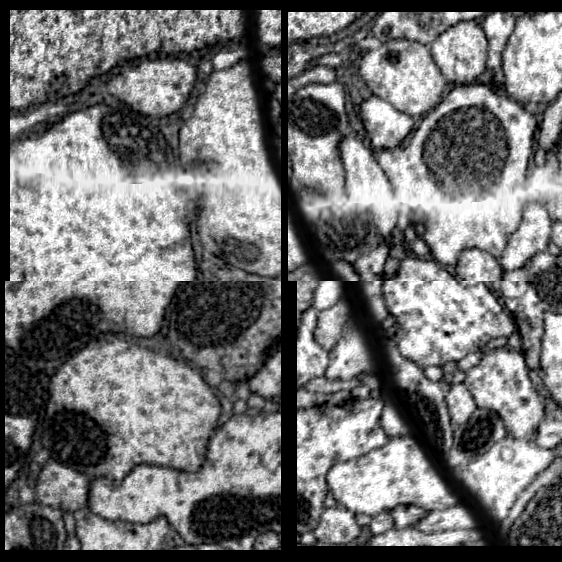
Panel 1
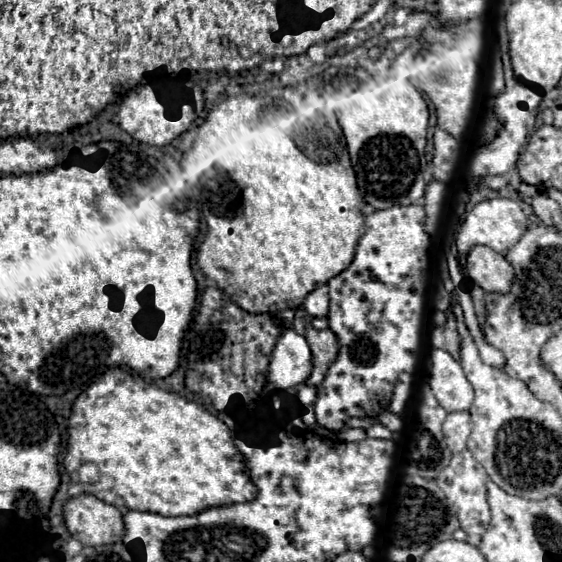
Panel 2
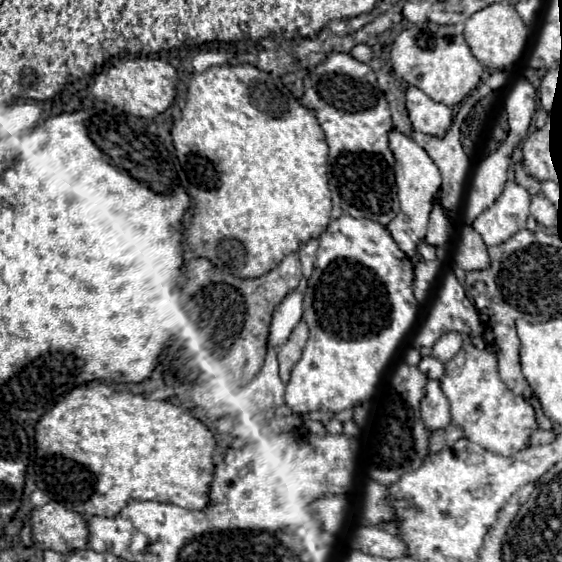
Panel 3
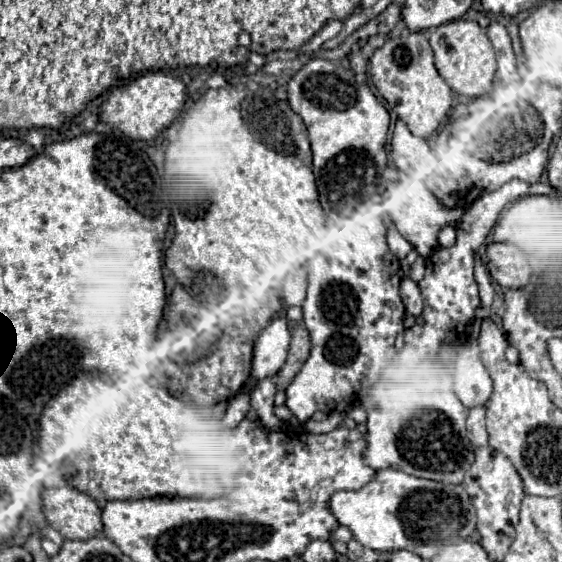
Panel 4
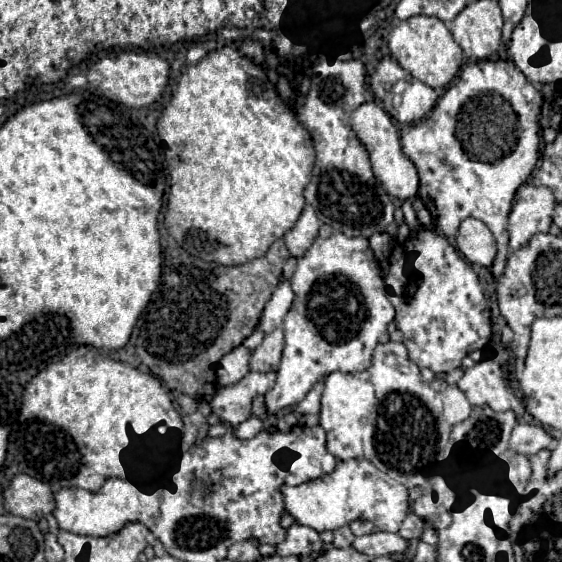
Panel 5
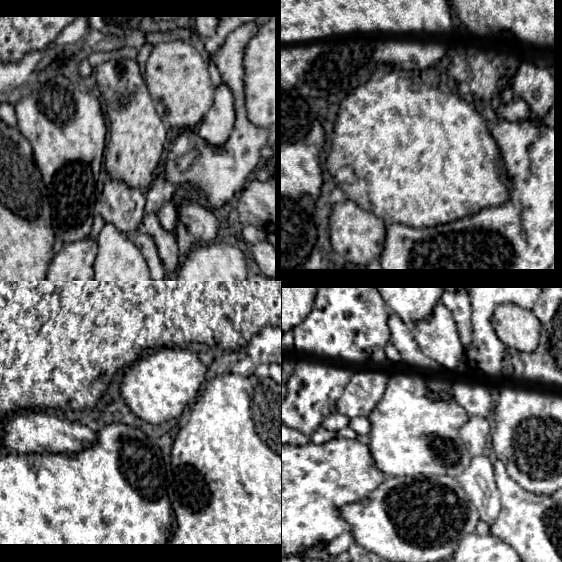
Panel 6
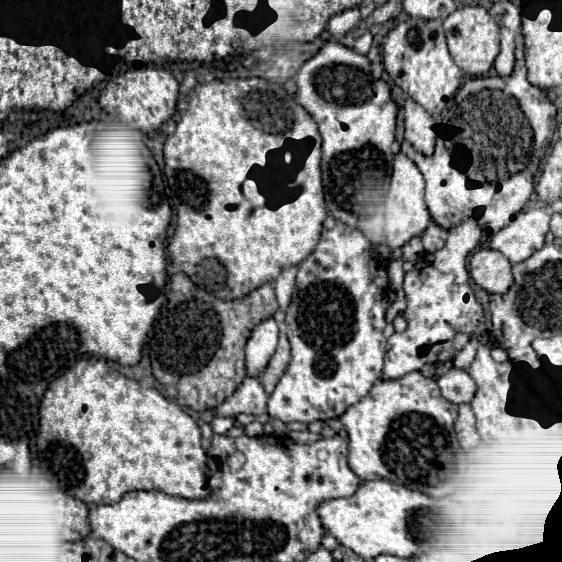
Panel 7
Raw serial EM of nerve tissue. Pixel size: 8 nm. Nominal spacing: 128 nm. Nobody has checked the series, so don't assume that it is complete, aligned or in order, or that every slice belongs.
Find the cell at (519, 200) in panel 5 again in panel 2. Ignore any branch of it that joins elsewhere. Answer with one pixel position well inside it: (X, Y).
(497, 224)

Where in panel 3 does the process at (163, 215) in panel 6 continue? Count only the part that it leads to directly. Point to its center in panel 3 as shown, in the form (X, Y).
(417, 176)

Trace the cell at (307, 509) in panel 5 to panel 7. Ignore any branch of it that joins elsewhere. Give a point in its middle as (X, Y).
(383, 519)

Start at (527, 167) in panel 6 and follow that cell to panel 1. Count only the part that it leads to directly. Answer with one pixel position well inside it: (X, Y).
(259, 474)

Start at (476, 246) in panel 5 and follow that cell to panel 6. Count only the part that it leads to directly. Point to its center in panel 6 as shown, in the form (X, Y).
(520, 330)

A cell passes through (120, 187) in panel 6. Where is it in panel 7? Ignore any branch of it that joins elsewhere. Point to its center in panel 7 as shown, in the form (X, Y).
(420, 126)

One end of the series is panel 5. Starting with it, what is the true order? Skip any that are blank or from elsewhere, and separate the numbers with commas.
5, 1, 3, 7, 4, 2, 6

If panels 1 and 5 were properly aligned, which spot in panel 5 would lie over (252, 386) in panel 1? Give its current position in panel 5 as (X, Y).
(216, 409)

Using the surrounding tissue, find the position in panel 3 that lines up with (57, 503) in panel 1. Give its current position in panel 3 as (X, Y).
(45, 538)

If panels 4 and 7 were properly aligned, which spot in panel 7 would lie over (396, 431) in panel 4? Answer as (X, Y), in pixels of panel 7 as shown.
(388, 444)

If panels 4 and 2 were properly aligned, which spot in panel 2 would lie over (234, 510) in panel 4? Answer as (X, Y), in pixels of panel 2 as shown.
(256, 513)

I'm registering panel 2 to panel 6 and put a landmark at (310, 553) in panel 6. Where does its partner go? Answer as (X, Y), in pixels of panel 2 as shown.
(356, 553)

